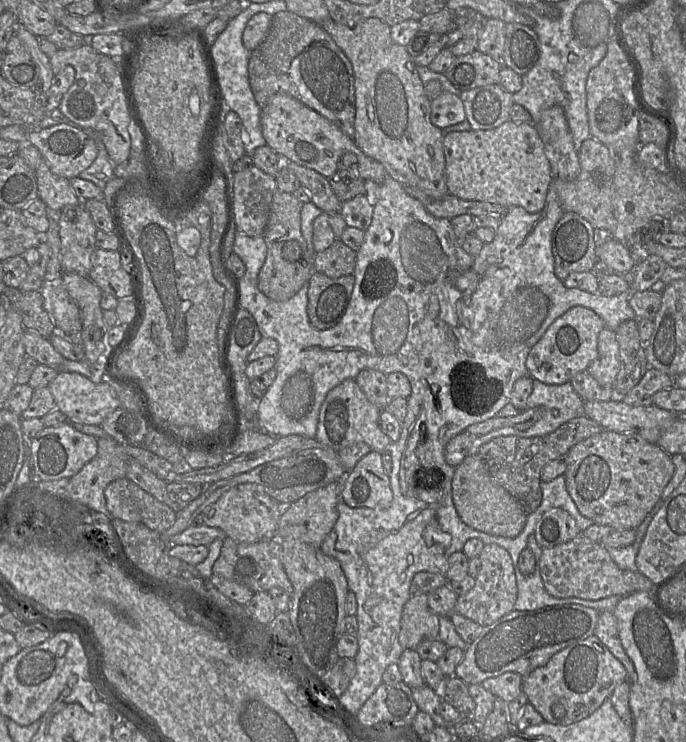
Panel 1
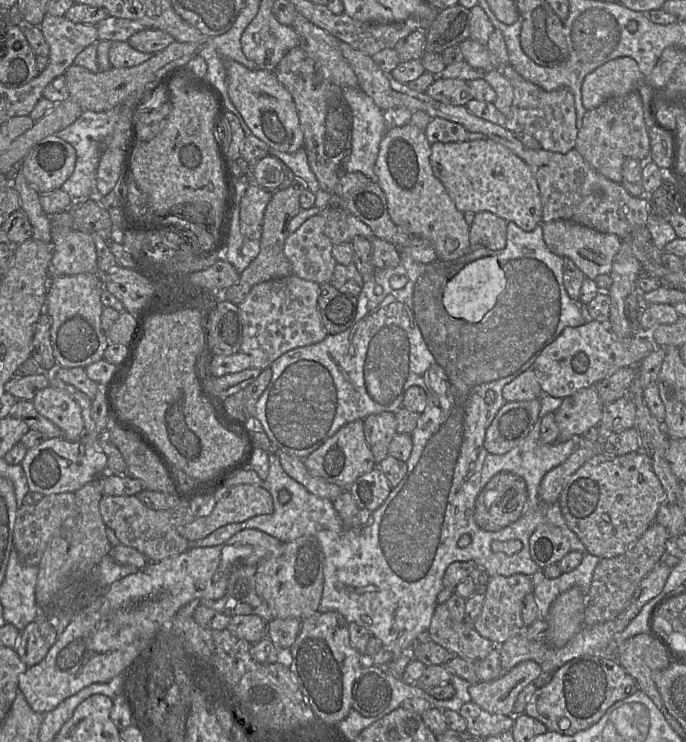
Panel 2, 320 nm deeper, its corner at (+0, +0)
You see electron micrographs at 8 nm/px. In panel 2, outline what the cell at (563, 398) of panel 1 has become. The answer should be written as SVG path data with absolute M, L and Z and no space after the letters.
M542 395L540 398L541 410L539 413L539 419L534 424L529 435L522 440L516 447L511 449L509 452L501 455L488 454L485 458L482 473L481 473L481 489L500 472L510 472L523 478L527 485L528 499L527 506L536 507L536 510L541 510L542 507L546 506L545 517L546 520L543 523L550 523L557 526L561 531L568 529L566 520L561 512L560 505L558 502L553 504L545 504L541 501L539 496L540 483L543 477L555 467L564 463L570 455L574 452L577 446L578 439L570 439L564 442L556 442L553 444L543 444L540 442L541 435L541 420L549 413L555 413L562 405L563 399L554 398L549 395Z

